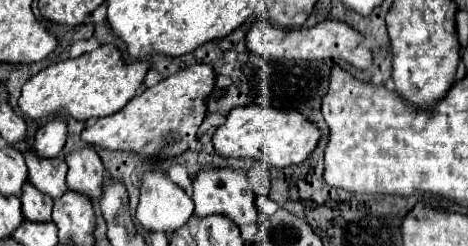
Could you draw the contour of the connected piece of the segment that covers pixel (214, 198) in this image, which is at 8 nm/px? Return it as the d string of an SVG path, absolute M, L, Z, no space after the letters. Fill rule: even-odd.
M208 169L200 171L192 185L192 201L194 201L194 215L196 217L210 217L210 215L224 215L232 219L238 227L260 223L256 197L252 191L250 181L244 173L232 169Z

